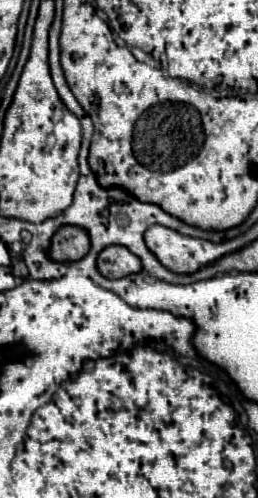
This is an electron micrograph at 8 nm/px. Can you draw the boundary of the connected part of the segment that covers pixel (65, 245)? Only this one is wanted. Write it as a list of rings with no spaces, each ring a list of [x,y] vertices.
[[[62,226],[52,236],[48,256],[56,262],[74,262],[88,254],[90,240],[88,234],[78,226]]]

